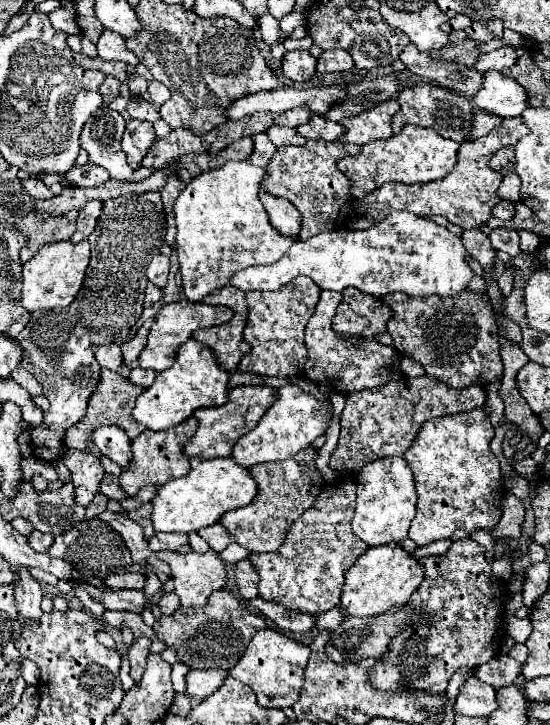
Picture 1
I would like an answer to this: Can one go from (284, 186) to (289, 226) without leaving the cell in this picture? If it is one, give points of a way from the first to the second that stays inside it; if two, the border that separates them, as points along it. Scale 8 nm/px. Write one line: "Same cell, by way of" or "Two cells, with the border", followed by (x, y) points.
Two cells, with the border (260, 188), (274, 196), (285, 198), (298, 209), (298, 212), (301, 212), (302, 229), (300, 238)

